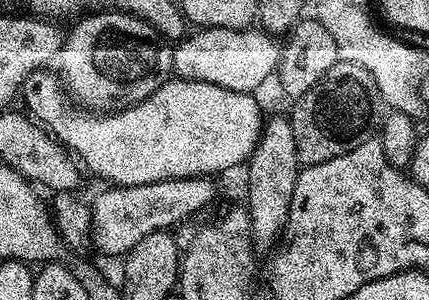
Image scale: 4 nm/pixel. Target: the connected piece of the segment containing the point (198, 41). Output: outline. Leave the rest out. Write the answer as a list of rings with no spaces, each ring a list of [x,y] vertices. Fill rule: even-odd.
[[[250,26],[242,30],[227,28],[202,27],[197,33],[186,35],[184,40],[178,40],[172,45],[173,49],[173,71],[174,77],[182,80],[198,80],[199,82],[211,82],[215,86],[223,86],[227,90],[236,92],[256,93],[257,87],[265,79],[276,73],[277,65],[281,62],[282,45],[276,35],[270,35],[257,26]]]

